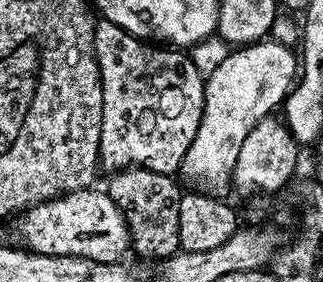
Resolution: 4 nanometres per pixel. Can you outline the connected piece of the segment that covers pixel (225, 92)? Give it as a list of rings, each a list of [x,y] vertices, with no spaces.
[[[267,38],[256,44],[232,49],[211,76],[206,77],[205,106],[202,124],[193,146],[189,146],[179,174],[203,185],[202,189],[216,199],[226,199],[231,191],[238,155],[245,137],[253,126],[276,111],[294,87],[299,58],[290,45]]]

